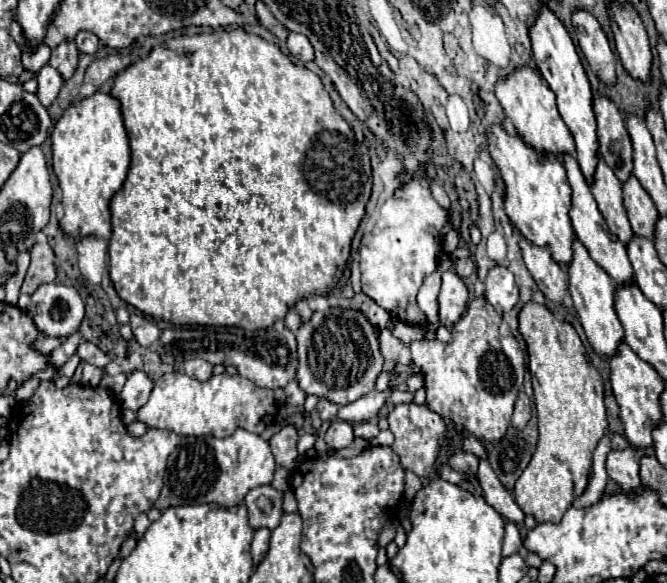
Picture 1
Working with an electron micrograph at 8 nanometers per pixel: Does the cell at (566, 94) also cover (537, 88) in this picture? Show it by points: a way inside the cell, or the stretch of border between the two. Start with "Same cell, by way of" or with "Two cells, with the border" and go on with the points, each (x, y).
Two cells, with the border (536, 69), (556, 95), (559, 113), (565, 125), (573, 134), (576, 156)

